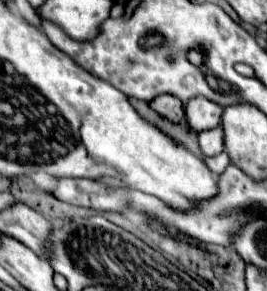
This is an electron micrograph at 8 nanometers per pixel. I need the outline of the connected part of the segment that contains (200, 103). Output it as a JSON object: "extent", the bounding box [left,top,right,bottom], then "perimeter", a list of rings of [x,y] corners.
{"extent":[186,97,222,133],"perimeter":[[[194,97],[188,101],[186,105],[186,117],[188,117],[188,125],[194,127],[196,133],[204,131],[204,129],[212,129],[220,125],[220,117],[222,117],[222,107],[206,97]]]}

